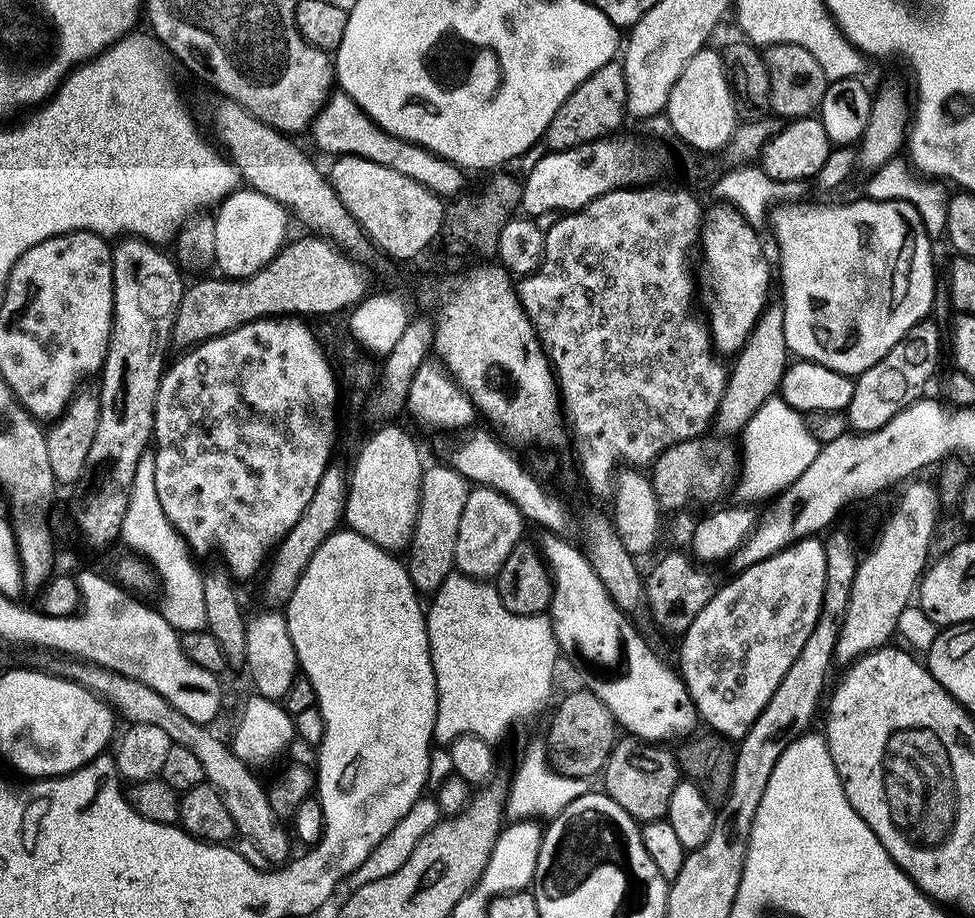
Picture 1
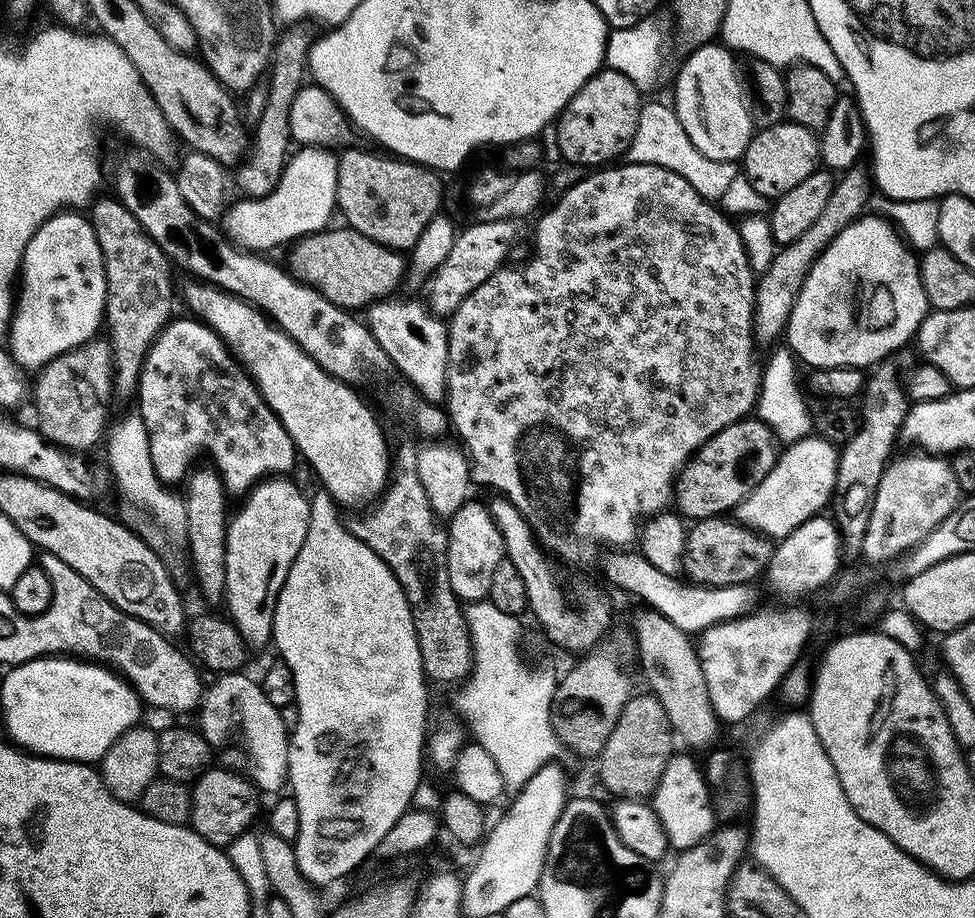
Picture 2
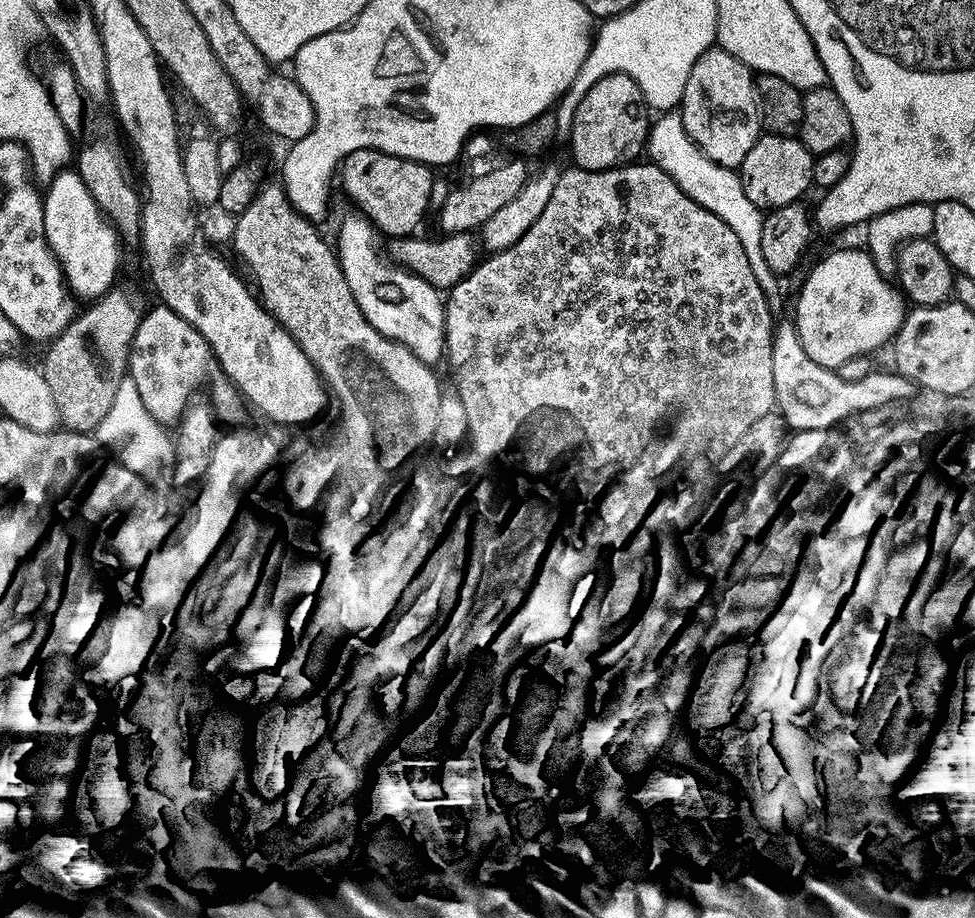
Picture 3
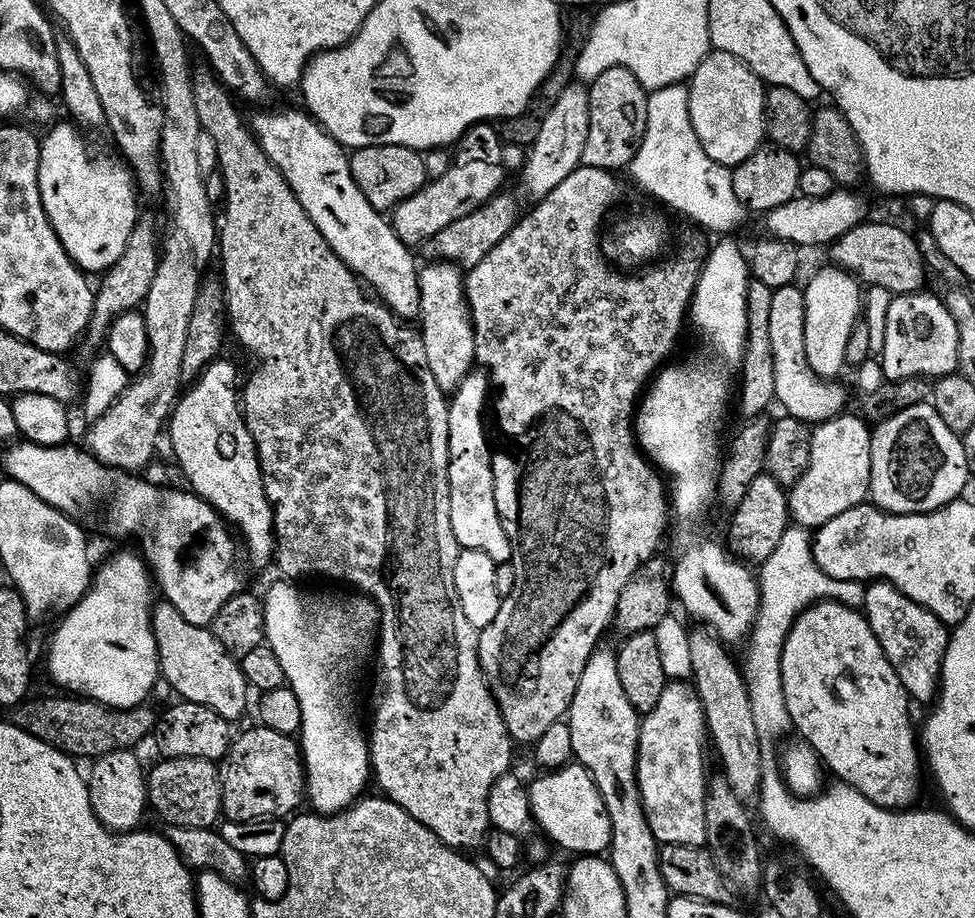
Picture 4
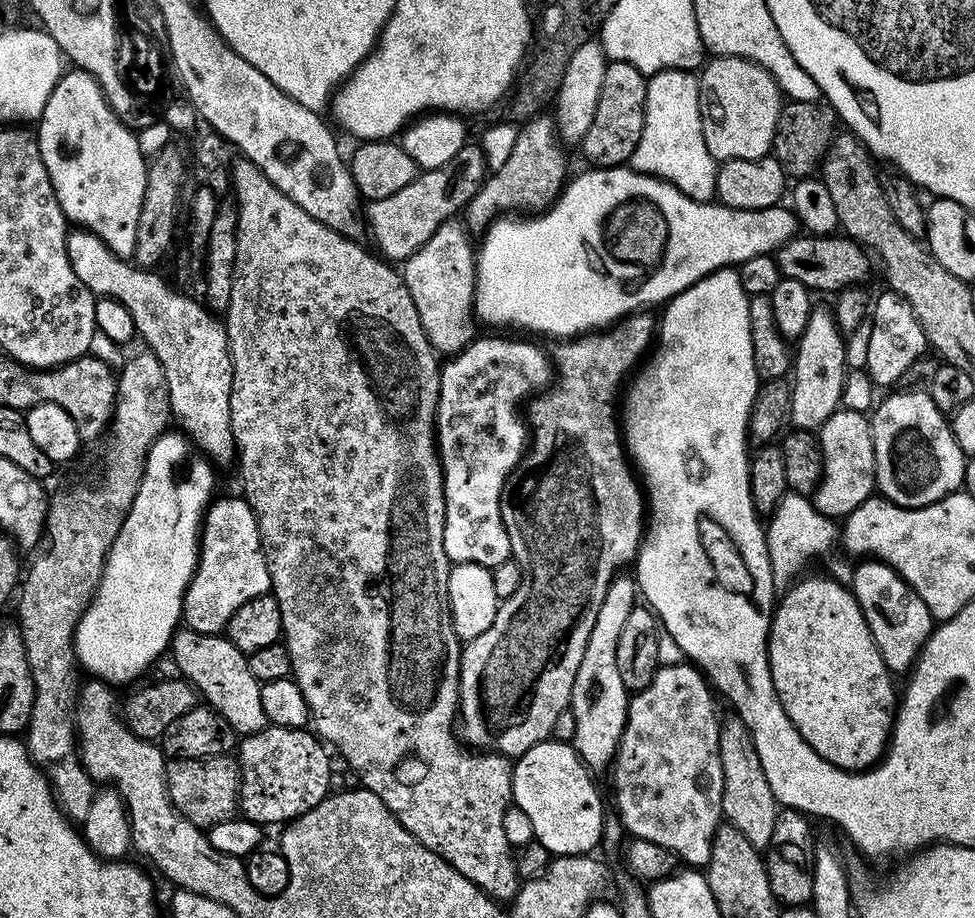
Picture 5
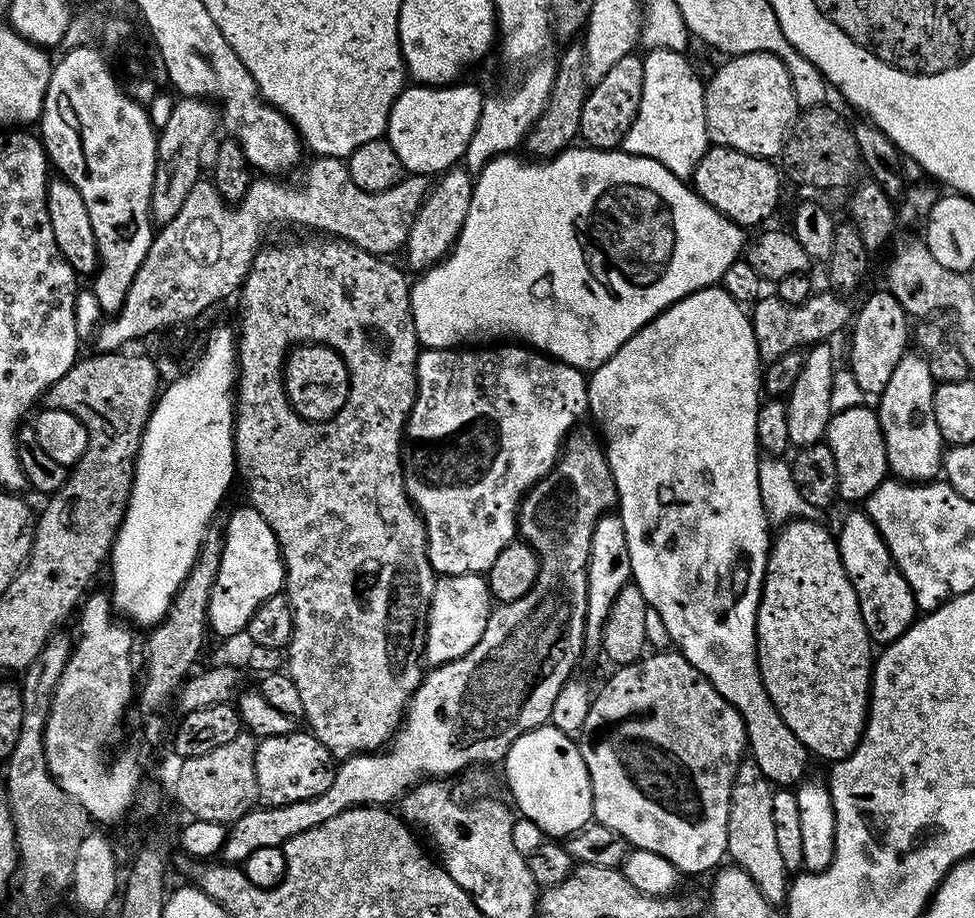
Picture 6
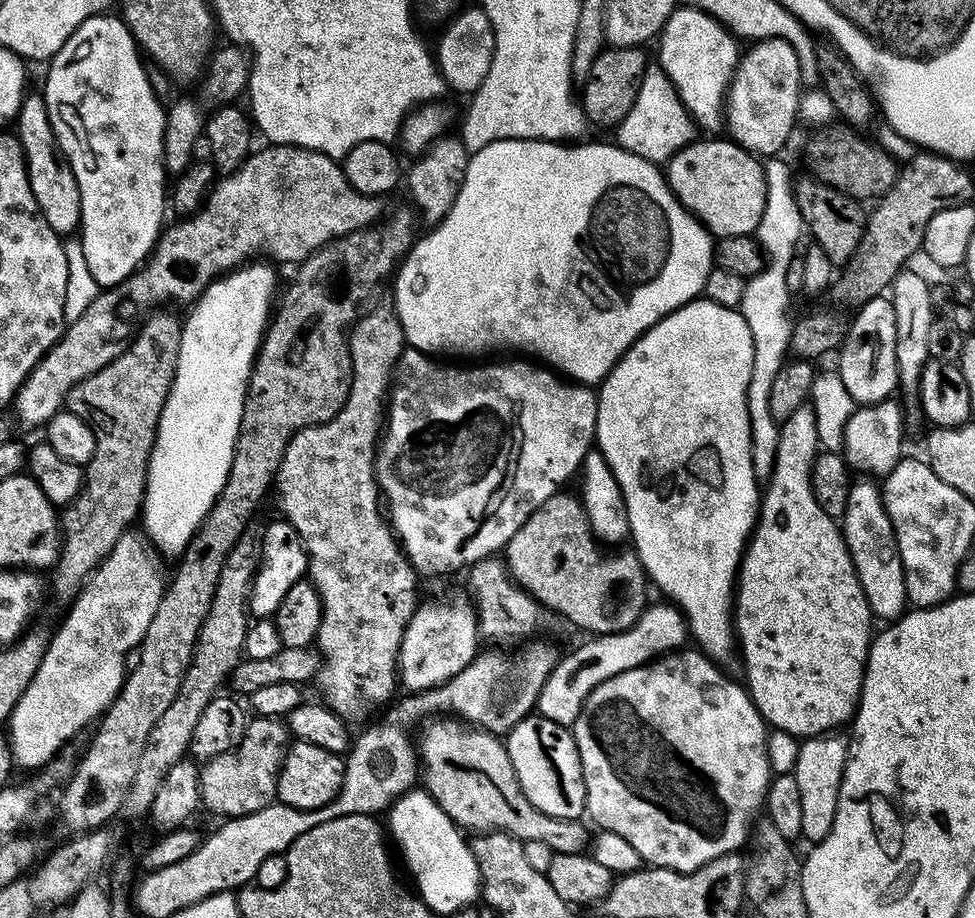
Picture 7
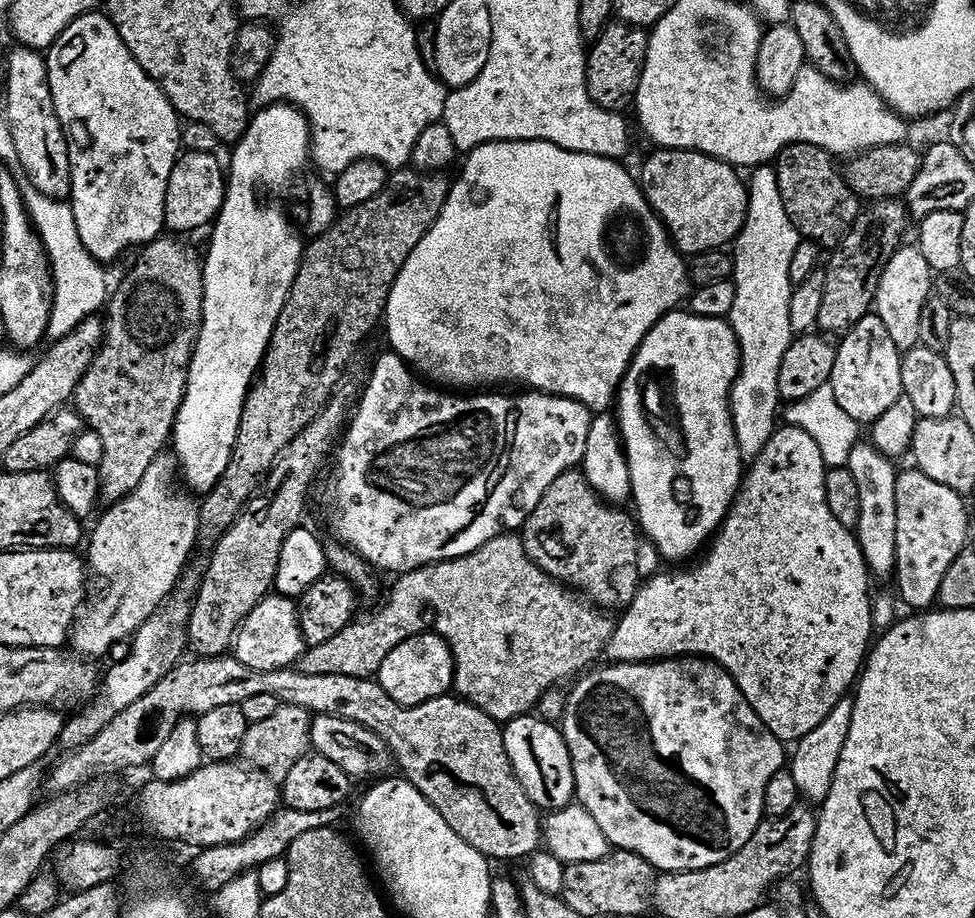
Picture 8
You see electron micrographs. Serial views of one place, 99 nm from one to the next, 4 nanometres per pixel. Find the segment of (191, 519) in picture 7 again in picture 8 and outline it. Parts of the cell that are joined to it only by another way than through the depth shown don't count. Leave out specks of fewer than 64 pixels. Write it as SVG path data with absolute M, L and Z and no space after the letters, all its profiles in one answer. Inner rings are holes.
M265 104L259 109L260 113L253 115L248 121L248 128L242 134L242 138L236 141L231 149L232 157L226 160L226 179L227 188L225 198L221 204L221 210L216 215L214 223L211 225L212 245L208 248L208 257L205 255L202 260L204 269L204 301L202 302L202 318L200 319L200 333L196 339L196 345L192 351L192 361L188 367L188 381L184 387L184 397L180 403L180 409L176 412L176 420L172 424L172 434L170 437L170 448L174 453L174 459L178 465L179 475L184 475L184 480L192 488L197 488L200 494L213 488L216 479L226 470L226 462L230 462L230 454L234 446L234 438L238 434L238 422L242 414L244 397L248 395L249 388L254 383L254 377L264 359L264 352L268 349L268 339L276 325L278 314L288 297L290 286L296 277L296 271L300 265L302 255L302 240L296 237L296 232L292 229L292 224L288 221L288 216L284 213L284 204L280 199L284 196L284 187L292 180L292 175L310 160L310 129L308 119L304 117L303 112L292 104Z

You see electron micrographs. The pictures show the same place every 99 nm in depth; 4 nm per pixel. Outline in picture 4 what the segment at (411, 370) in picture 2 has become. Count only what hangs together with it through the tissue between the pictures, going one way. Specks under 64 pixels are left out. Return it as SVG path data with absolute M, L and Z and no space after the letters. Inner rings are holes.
M288 108L285 112L260 112L253 120L251 117L250 127L254 135L256 135L256 140L262 146L266 158L270 158L270 162L274 162L276 169L284 175L286 182L290 186L290 190L294 190L294 194L298 198L302 210L306 210L310 222L314 222L314 226L318 226L318 234L322 234L322 238L326 238L330 250L334 250L334 254L338 254L338 258L342 258L342 262L346 262L346 266L349 270L351 270L355 276L359 276L361 281L375 293L380 301L382 301L395 316L399 316L400 319L405 322L415 321L420 314L420 273L418 271L418 263L416 264L415 258L412 257L413 249L409 247L409 245L404 244L402 238L398 238L398 234L392 229L389 217L385 215L385 213L378 211L374 206L370 206L370 202L366 202L366 194L362 194L362 190L358 190L358 182L354 182L354 174L350 174L350 162L348 161L349 153L346 151L344 145L337 142L330 133L325 132L324 127L322 127L307 111L299 111L300 112L295 112L294 109Z

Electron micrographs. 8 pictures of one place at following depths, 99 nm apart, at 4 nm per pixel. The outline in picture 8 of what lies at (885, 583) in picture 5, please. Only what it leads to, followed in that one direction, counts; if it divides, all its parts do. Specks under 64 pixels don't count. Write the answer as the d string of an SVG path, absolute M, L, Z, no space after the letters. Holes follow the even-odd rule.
M858 442L850 450L846 467L858 486L858 520L854 535L862 550L869 573L873 577L893 575L896 566L896 527L898 506L894 502L894 482L897 465L884 456L871 442Z

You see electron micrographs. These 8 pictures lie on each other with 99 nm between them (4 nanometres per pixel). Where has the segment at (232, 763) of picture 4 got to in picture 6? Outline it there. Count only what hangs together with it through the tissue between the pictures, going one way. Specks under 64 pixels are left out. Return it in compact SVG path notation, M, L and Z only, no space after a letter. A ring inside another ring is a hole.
M297 730L263 737L257 743L254 754L257 797L268 806L282 806L314 798L329 788L336 776L336 765L332 752L326 750L326 746L322 746L322 742L318 742L311 731Z

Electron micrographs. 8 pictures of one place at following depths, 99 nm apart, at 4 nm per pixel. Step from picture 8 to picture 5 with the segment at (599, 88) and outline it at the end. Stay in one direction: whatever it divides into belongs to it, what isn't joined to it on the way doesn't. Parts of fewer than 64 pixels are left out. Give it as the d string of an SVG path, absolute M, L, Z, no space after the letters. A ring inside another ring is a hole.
M613 60L602 78L602 94L598 94L598 110L594 110L594 122L586 130L582 141L584 156L589 165L597 168L619 168L627 165L642 138L646 118L647 86L649 77L639 72L630 62Z

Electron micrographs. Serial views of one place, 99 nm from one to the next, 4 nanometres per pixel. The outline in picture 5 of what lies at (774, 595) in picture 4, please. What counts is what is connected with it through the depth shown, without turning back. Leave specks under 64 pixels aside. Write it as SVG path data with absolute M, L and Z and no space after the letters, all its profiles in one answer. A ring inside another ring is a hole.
M789 491L780 499L775 511L767 517L766 535L774 582L778 586L788 586L805 571L803 568L815 556L826 555L835 544L837 547L838 524L835 519L820 513L807 495Z

